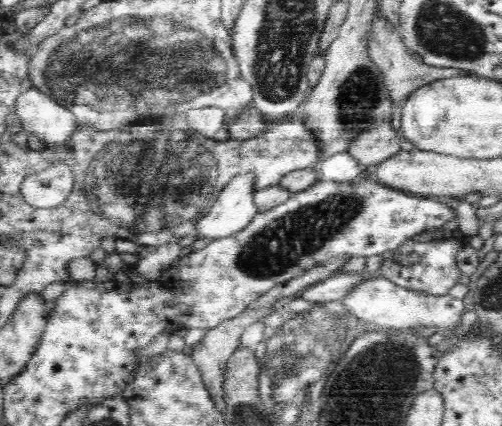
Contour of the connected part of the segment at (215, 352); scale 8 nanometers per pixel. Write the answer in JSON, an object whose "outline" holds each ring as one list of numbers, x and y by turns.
{"outline":[[275,298,268,304,259,304,258,306,247,308,236,318,228,319,222,324,217,324,217,327,208,329,205,335,203,335,203,338,189,349,190,355,195,362,197,362,197,366,199,366,199,371,202,373,205,386,210,389,213,398,217,400,217,407,221,408,221,410,224,409,224,399,222,398,223,373,231,354,235,353,235,350,238,349,238,337,242,334,243,328,246,328,253,323,257,323,257,321,262,321,266,316,269,316,270,313,273,313,273,311,280,306,280,302,281,298]]}

